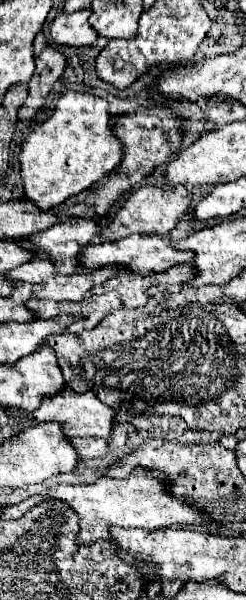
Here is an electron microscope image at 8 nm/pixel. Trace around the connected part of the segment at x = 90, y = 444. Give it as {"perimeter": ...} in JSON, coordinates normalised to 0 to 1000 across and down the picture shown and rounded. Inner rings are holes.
{"perimeter":[[[280,728],[289,742],[305,742],[305,752],[321,755],[321,765],[378,765],[378,762],[427,762],[435,758],[435,735],[402,728]]]}

